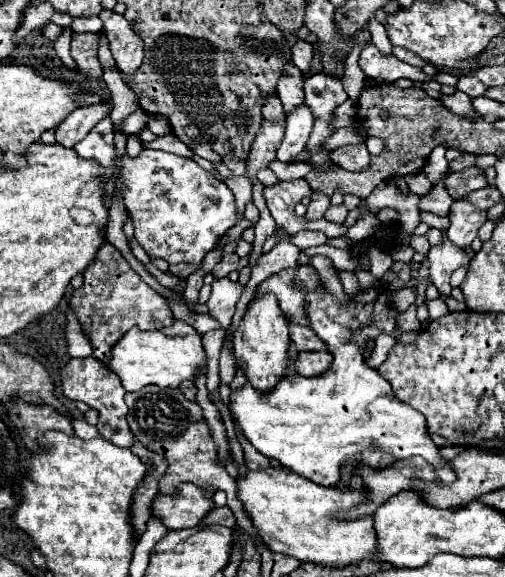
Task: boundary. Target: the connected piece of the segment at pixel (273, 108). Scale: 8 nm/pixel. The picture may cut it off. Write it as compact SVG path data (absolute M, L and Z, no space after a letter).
M272 95L268 99L268 103L264 105L262 115L264 115L266 121L284 121L286 119L286 113L284 113L284 109L280 105L280 97L278 95Z

